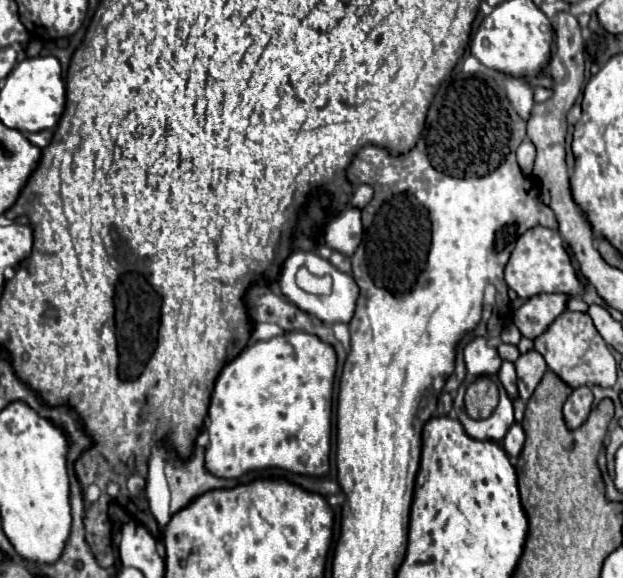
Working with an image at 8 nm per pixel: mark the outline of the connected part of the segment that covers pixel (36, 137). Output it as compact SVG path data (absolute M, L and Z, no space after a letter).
M42 130L42 132L28 132L26 134L26 138L34 144L34 146L38 146L38 148L44 148L44 146L48 146L48 142L52 140L52 130Z

